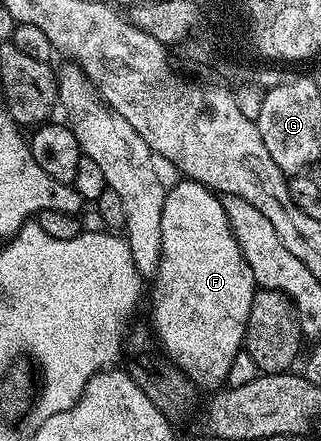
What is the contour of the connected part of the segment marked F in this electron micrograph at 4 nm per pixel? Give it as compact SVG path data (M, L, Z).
M179 179L179 182L172 189L170 186L166 190L163 198L163 210L161 211L161 263L153 284L155 284L155 325L153 324L153 332L163 352L174 361L184 375L195 382L196 386L219 384L222 386L229 375L229 367L233 367L233 359L237 359L237 355L244 348L247 320L249 319L250 307L253 304L257 286L253 279L253 271L233 235L220 194L216 193L214 189L206 189L204 185L196 181Z

